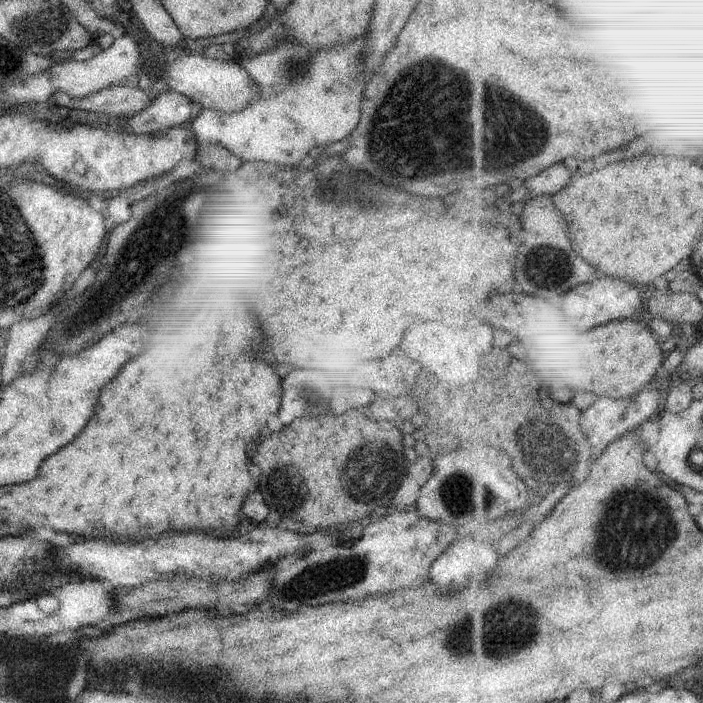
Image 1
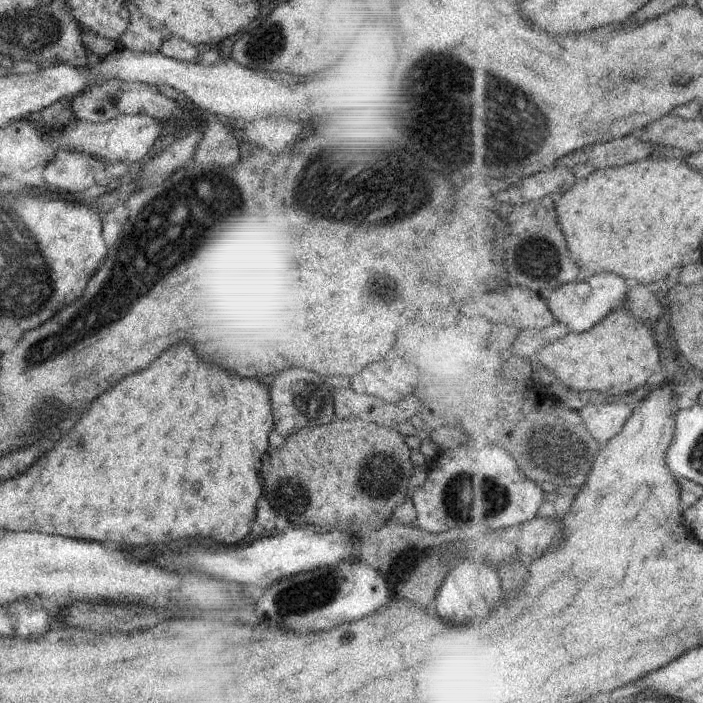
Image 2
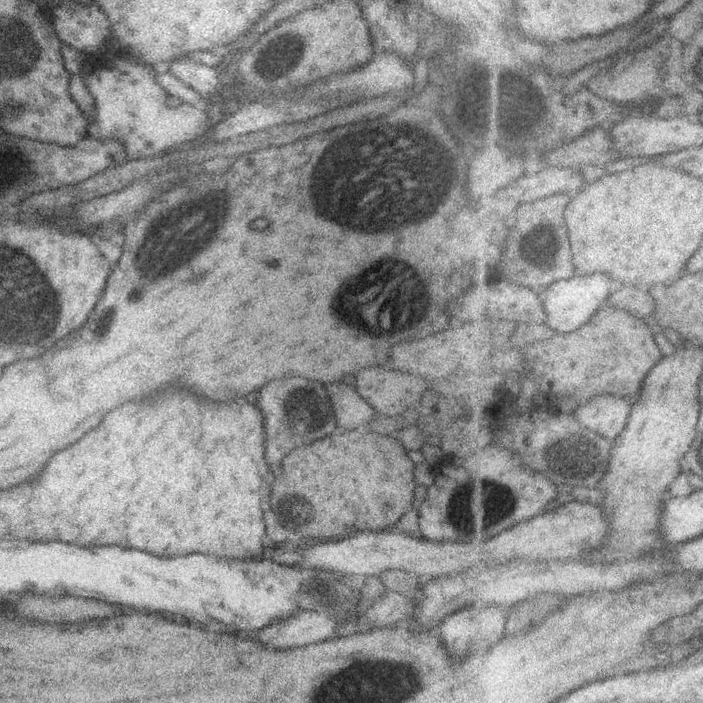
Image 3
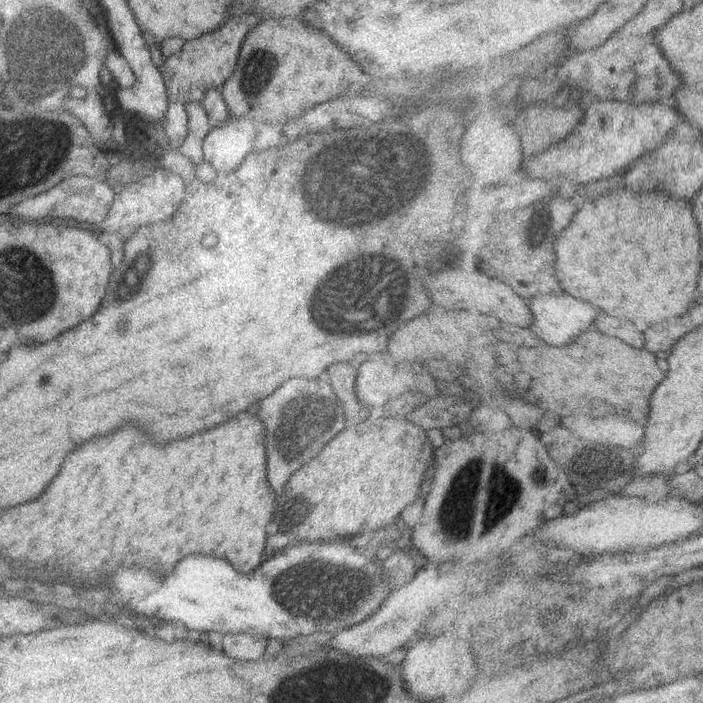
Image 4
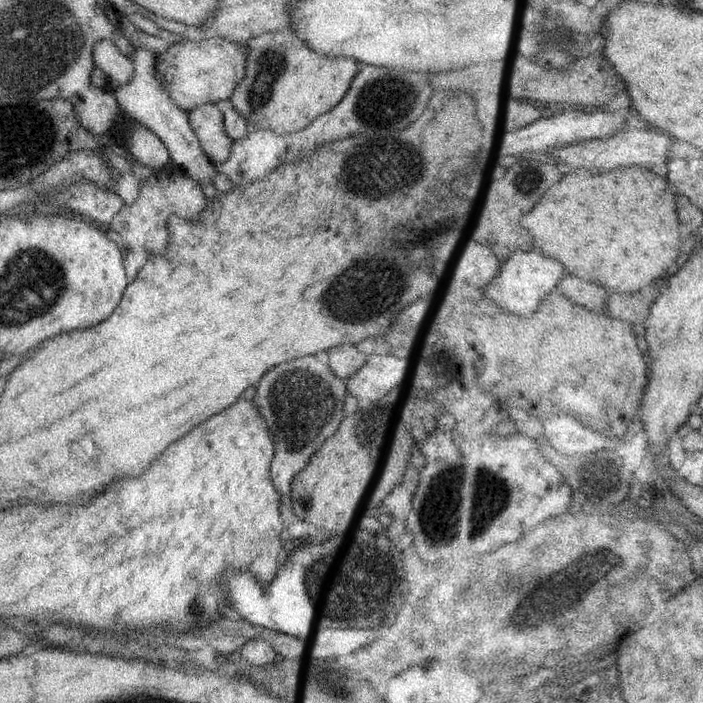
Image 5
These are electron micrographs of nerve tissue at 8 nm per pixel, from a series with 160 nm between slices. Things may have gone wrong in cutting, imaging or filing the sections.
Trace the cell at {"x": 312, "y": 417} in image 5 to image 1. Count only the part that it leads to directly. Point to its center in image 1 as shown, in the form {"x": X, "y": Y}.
{"x": 305, "y": 392}

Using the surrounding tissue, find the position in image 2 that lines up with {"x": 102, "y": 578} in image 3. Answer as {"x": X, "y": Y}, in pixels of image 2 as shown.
{"x": 99, "y": 582}

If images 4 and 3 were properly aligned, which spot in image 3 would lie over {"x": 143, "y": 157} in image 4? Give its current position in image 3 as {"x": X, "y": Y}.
{"x": 137, "y": 162}

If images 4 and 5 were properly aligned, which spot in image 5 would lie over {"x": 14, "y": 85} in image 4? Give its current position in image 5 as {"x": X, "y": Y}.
{"x": 0, "y": 79}

